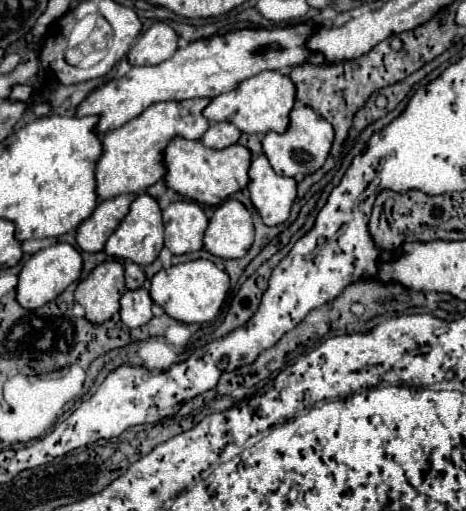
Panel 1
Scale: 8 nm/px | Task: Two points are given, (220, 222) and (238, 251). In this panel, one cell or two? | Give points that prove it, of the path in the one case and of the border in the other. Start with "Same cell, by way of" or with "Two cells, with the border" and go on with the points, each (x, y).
Same cell, by way of (231, 247)

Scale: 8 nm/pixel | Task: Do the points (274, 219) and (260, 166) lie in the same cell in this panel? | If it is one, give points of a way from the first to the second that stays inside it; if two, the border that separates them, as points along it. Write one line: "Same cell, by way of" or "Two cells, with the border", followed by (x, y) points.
Same cell, by way of (262, 184)

